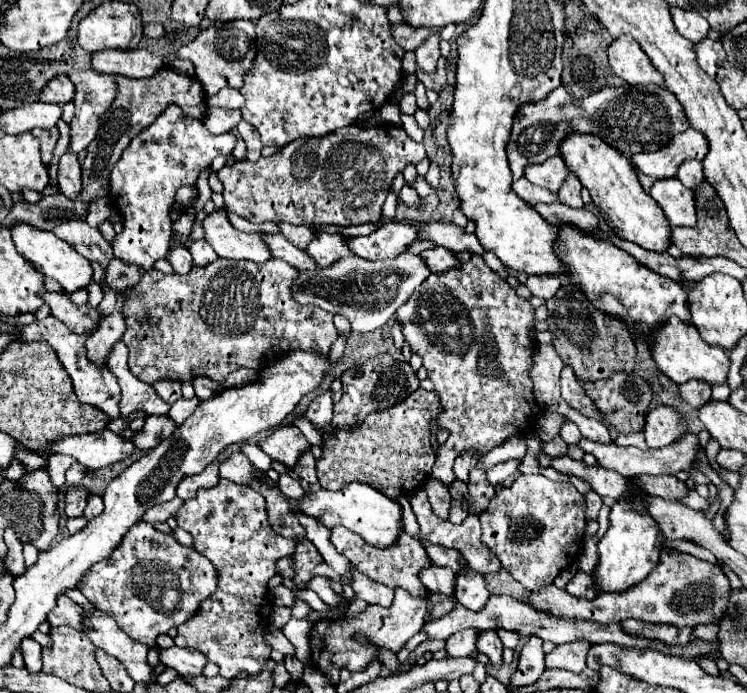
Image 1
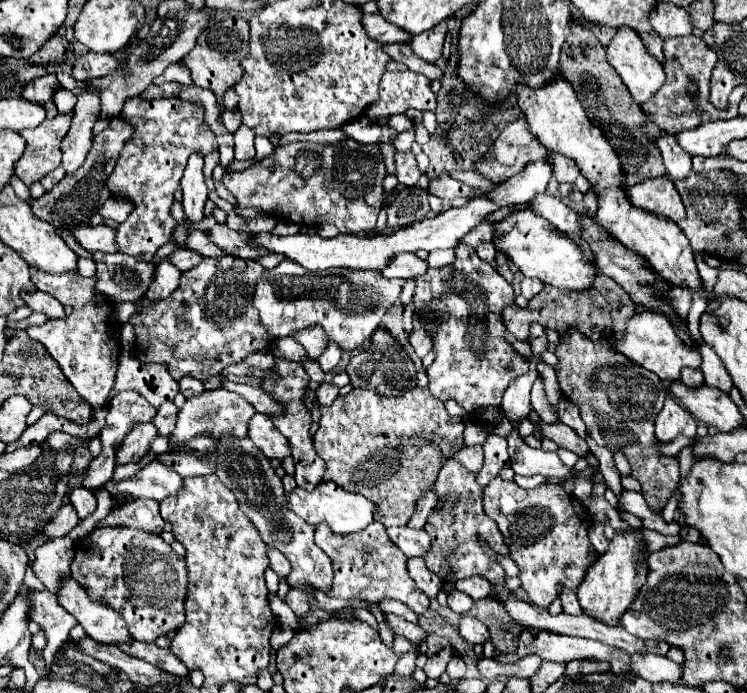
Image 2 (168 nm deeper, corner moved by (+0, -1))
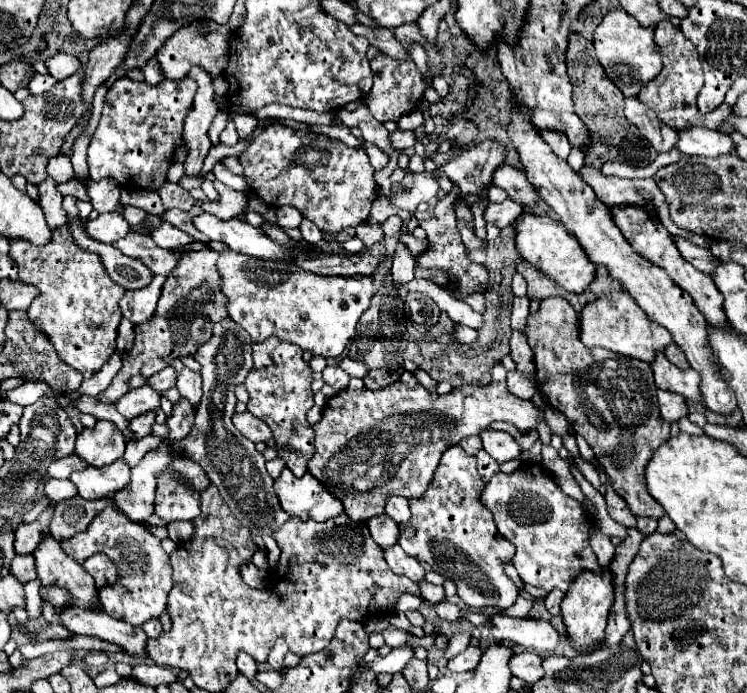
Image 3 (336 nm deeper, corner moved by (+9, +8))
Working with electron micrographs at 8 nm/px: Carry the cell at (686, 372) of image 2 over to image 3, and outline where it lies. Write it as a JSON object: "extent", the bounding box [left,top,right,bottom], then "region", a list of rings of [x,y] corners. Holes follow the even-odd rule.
{"extent":[664,343,690,367],"region":[[[670,343],[668,347],[666,347],[666,351],[664,351],[664,355],[668,357],[668,361],[670,363],[674,363],[676,367],[690,367],[690,363],[686,361],[686,357],[684,357],[684,353],[680,351],[680,347],[676,345],[676,343]]]}

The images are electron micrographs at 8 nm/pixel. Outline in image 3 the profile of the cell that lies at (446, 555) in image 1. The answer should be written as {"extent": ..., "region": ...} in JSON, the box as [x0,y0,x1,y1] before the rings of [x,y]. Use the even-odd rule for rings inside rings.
{"extent":[368,515,400,549],"region":[[[376,515],[374,519],[368,519],[368,527],[370,527],[370,533],[374,537],[374,541],[386,549],[386,547],[392,547],[396,545],[396,539],[400,535],[400,527],[394,519],[390,519],[388,515]]]}

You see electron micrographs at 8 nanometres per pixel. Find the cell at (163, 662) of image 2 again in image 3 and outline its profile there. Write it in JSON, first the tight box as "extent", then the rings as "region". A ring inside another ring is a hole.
{"extent":[62,607,148,659],"region":[[[68,607],[62,613],[62,625],[76,635],[92,635],[102,641],[114,643],[134,657],[142,657],[142,659],[148,657],[144,655],[148,635],[140,627],[112,619],[112,615],[104,611]]]}

